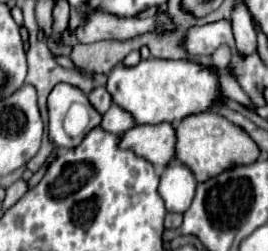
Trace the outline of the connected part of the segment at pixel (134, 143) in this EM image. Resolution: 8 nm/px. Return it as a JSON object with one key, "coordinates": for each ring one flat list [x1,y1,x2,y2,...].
{"coordinates":[[171,123,135,125,121,135,119,147,135,151,135,155,147,159,157,171,161,171,175,157,175,141,175,129]]}

